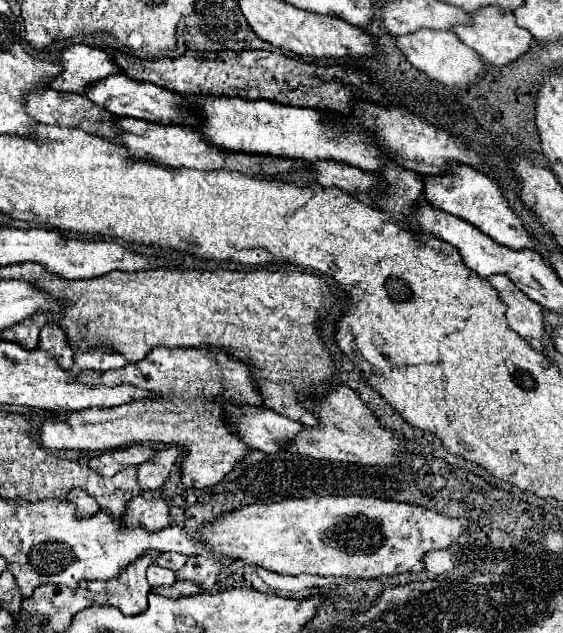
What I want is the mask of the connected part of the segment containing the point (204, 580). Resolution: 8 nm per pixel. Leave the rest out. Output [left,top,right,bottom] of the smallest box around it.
[176,555,222,591]

